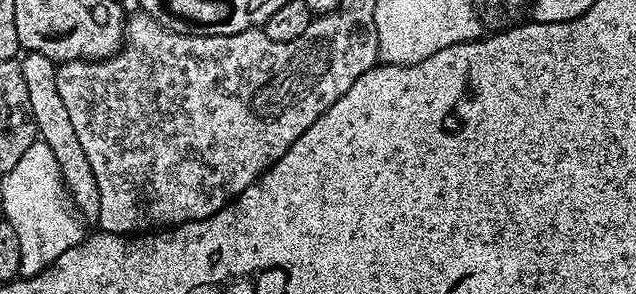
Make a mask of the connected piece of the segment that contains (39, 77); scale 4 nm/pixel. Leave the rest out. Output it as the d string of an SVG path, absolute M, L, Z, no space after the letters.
M29 51L20 65L24 72L25 82L28 84L30 109L38 123L39 135L52 148L61 166L62 178L65 180L71 203L87 225L97 225L102 219L104 194L103 191L101 194L98 186L93 159L88 157L86 149L80 142L79 134L76 132L70 105L65 98L60 96L57 63L42 53Z

